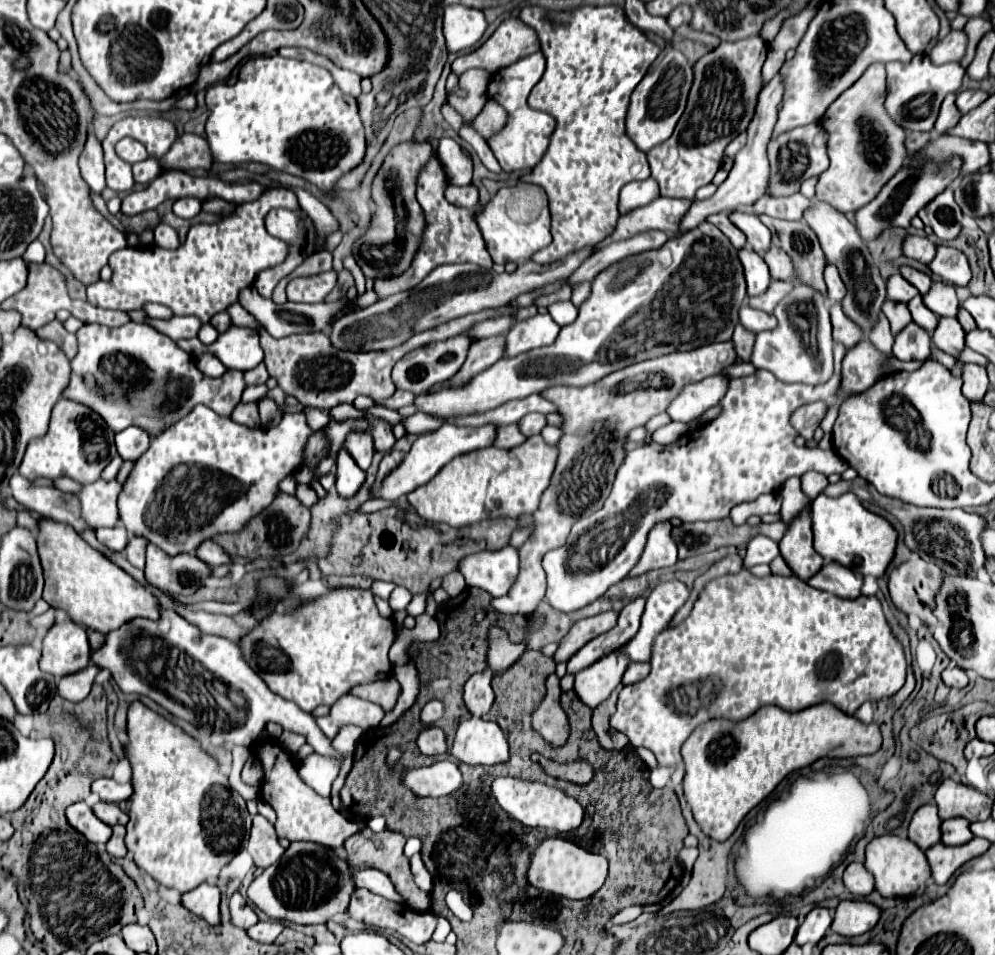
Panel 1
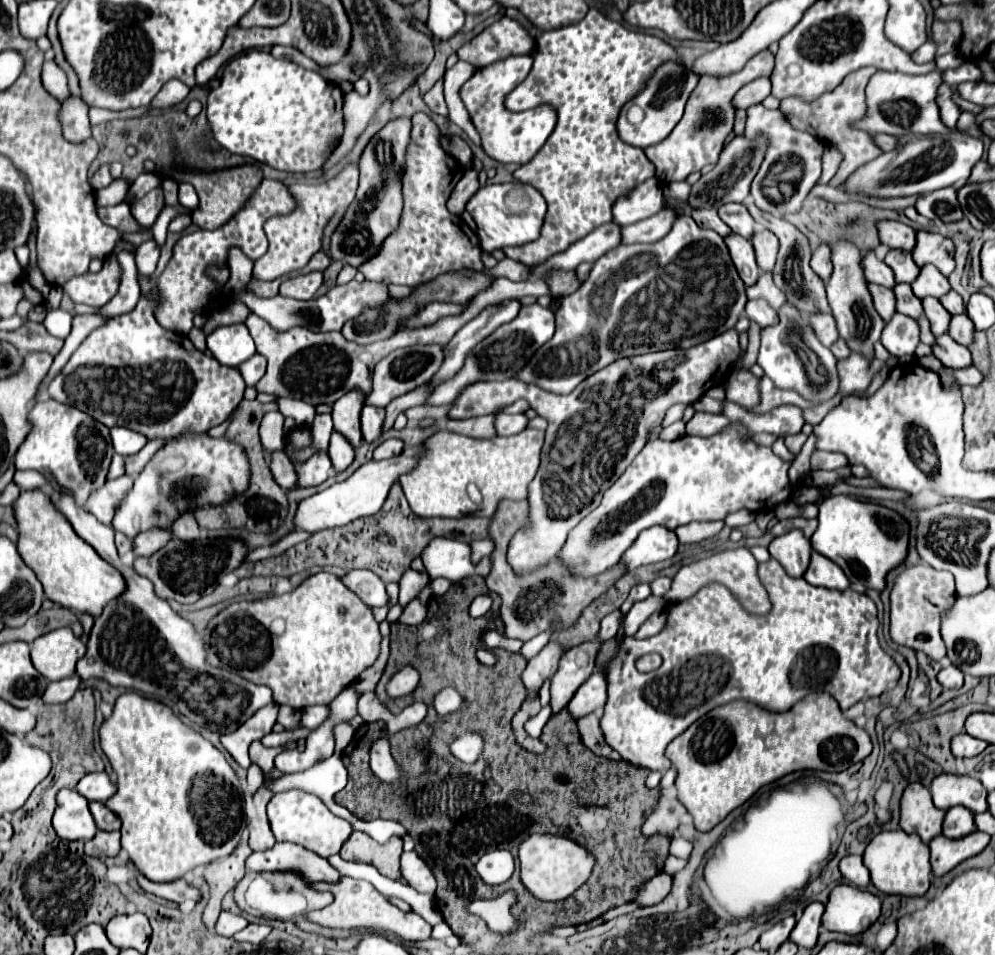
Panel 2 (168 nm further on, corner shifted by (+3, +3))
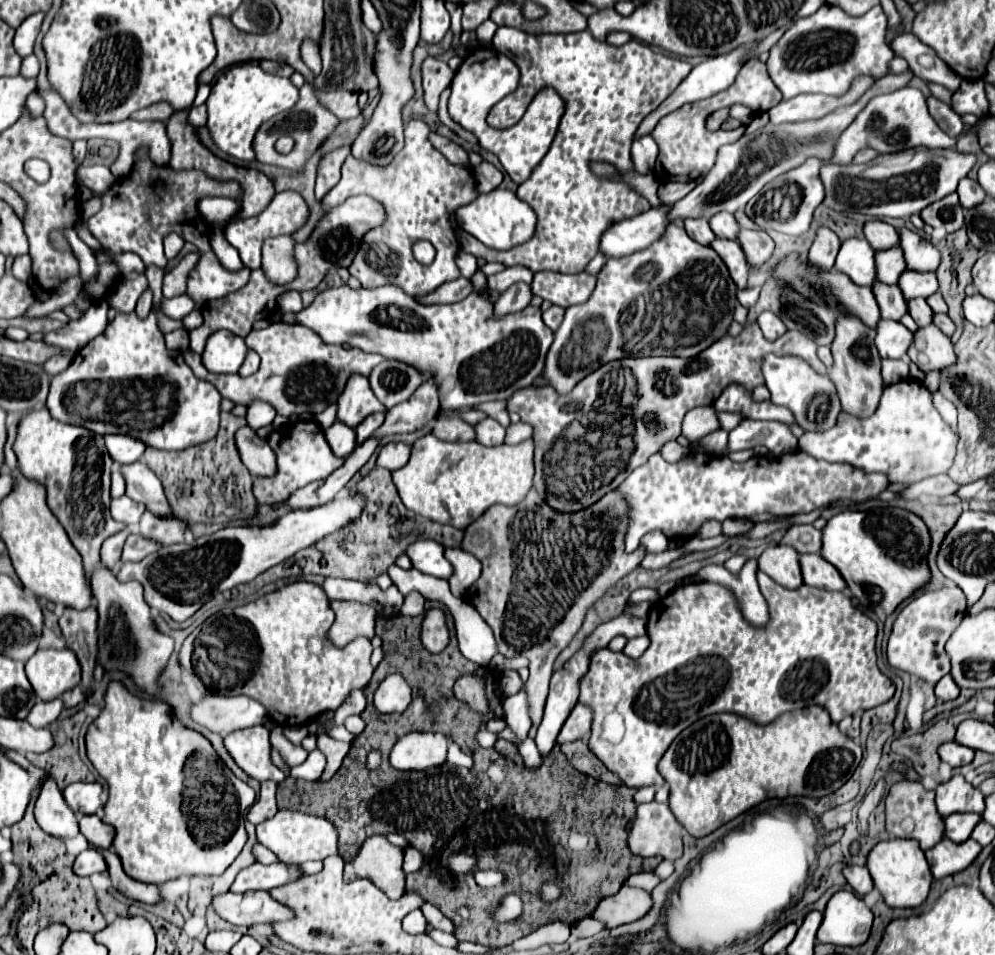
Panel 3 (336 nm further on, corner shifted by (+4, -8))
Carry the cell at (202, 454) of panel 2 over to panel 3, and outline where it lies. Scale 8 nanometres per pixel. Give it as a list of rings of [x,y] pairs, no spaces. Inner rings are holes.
[[[124,529],[124,531],[120,531],[120,533],[112,535],[112,537],[108,537],[108,539],[102,543],[100,561],[102,561],[102,565],[104,565],[106,569],[112,569],[114,563],[120,561],[120,553],[122,553],[122,545],[124,545],[126,537],[128,537],[128,529]]]

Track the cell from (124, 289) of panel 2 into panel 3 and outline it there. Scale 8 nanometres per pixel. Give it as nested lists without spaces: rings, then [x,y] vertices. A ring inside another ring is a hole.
[[[106,301],[92,305],[84,317],[78,321],[70,321],[64,327],[44,333],[44,343],[50,347],[80,351],[84,345],[88,345],[94,337],[98,337],[108,325],[108,305]]]

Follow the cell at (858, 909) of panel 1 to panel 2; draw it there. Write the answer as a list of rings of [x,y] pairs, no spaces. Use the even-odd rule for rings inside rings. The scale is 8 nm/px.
[[[839,884],[833,888],[825,906],[823,926],[833,932],[861,934],[879,918],[879,910],[881,900],[875,894],[849,884]]]

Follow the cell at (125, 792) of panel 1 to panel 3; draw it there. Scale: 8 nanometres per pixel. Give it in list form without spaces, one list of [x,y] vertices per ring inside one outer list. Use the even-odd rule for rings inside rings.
[[[72,783],[62,791],[64,801],[76,815],[96,813],[102,807],[100,793],[102,787],[98,783]]]

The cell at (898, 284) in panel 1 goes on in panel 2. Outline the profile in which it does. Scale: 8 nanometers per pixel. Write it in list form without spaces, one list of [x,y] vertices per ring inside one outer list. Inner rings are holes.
[[[867,252],[865,254],[865,258],[863,258],[863,268],[865,268],[865,272],[867,272],[867,282],[871,282],[871,284],[879,284],[879,286],[885,286],[885,288],[895,288],[895,274],[893,274],[893,270],[885,264],[885,262],[881,262],[881,260],[877,260],[877,256],[875,256],[875,252]]]

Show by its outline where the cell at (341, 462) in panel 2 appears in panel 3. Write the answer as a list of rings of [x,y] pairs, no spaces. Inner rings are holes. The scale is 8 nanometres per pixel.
[[[336,421],[332,427],[324,429],[324,435],[326,435],[332,451],[338,457],[348,457],[358,445],[356,437],[354,437],[354,429],[348,425],[342,425],[340,421]]]

